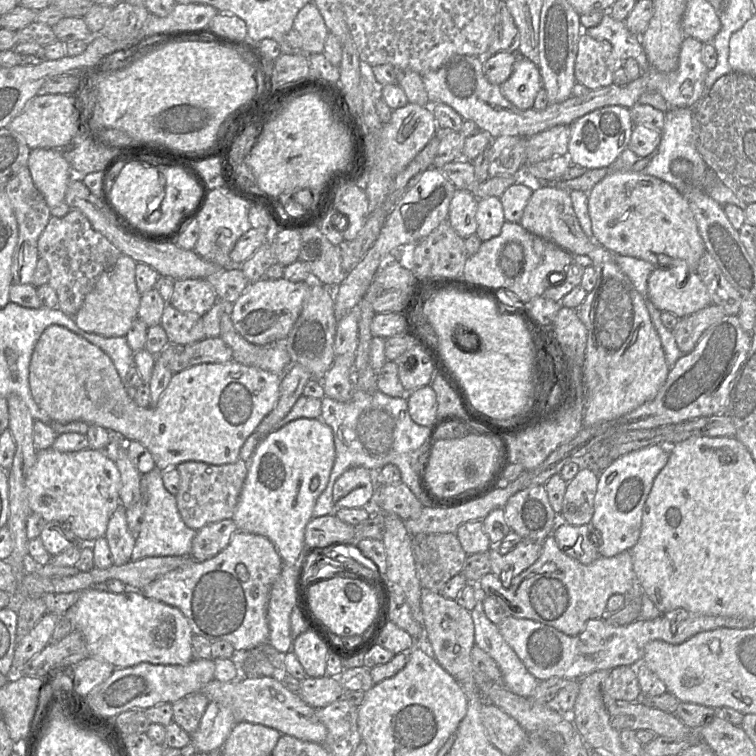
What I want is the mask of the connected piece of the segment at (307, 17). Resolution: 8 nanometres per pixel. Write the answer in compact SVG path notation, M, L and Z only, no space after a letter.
M308 3L298 12L293 29L301 35L303 53L312 55L323 52L329 31L315 4Z

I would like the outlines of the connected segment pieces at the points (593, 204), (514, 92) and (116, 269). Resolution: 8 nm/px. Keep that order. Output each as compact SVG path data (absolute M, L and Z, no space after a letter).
M625 149L611 171L588 192L588 212L595 241L614 254L650 262L656 268L695 270L706 252L685 197L669 183L631 170L638 157Z
M518 57L511 76L500 85L502 95L520 110L533 107L535 98L542 88L540 70L525 57Z
M122 254L111 269L101 274L73 318L80 329L104 337L121 337L127 334L132 322L138 317L141 301L135 279L136 264L133 258Z

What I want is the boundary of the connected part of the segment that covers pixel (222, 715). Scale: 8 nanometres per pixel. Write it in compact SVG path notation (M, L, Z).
M210 701L198 728L189 734L191 743L197 752L209 753L216 748L222 748L236 724L237 722L228 708Z

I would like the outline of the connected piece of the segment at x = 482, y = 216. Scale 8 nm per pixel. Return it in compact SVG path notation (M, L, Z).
M499 197L478 200L476 234L482 242L498 236L505 221L503 206Z

